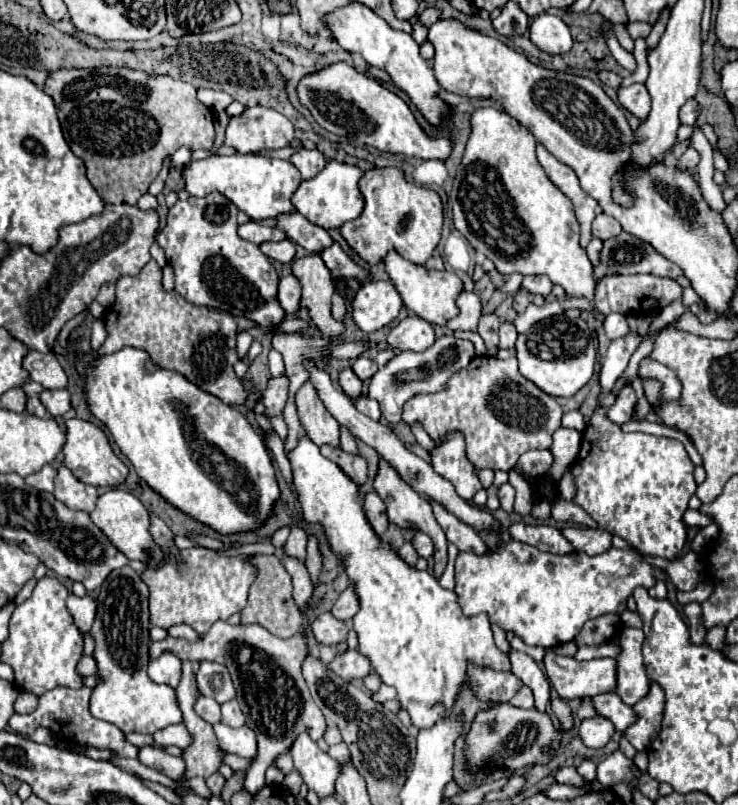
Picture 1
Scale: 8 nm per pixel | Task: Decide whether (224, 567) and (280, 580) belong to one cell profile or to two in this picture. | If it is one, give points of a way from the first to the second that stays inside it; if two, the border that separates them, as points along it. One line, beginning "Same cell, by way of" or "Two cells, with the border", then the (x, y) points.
Two cells, with the border (241, 613), (248, 602), (249, 588), (257, 577), (257, 569), (252, 564), (249, 564), (249, 557)

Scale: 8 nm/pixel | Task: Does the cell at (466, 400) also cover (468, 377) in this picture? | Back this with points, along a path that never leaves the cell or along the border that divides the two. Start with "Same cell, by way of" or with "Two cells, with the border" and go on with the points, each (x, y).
Same cell, by way of (466, 389)

